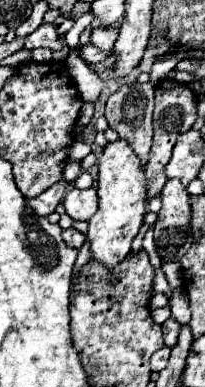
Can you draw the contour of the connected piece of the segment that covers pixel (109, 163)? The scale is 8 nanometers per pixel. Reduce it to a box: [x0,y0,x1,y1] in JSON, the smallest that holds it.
[87,139,147,269]

